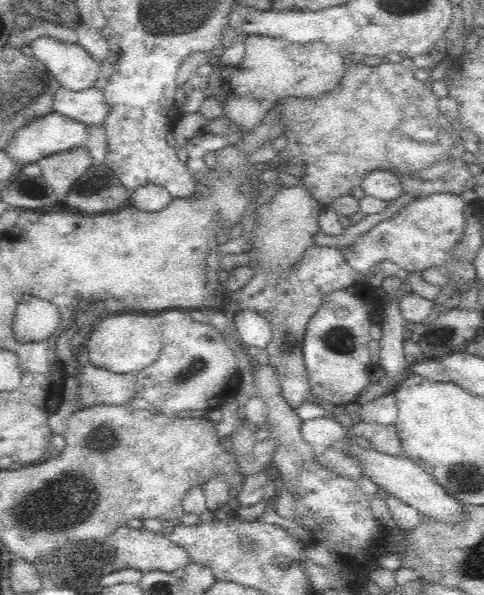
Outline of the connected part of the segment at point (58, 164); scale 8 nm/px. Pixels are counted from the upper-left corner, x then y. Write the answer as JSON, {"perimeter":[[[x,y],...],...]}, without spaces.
{"perimeter":[[[85,145],[54,152],[38,160],[43,183],[48,186],[49,192],[57,192],[59,198],[63,198],[63,194],[92,165],[92,162],[91,153]]]}

